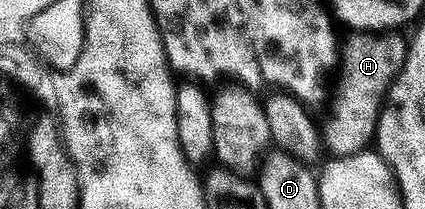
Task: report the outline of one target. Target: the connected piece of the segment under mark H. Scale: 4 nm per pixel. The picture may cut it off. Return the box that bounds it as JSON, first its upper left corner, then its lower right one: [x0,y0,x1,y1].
[322,32,408,156]

